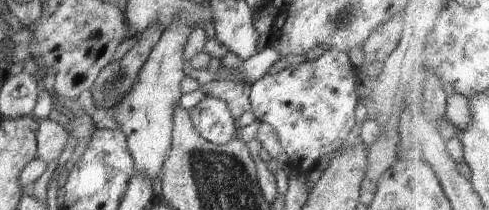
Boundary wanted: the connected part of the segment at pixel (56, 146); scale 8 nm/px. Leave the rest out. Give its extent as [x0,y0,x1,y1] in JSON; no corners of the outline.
[36,119,69,163]

